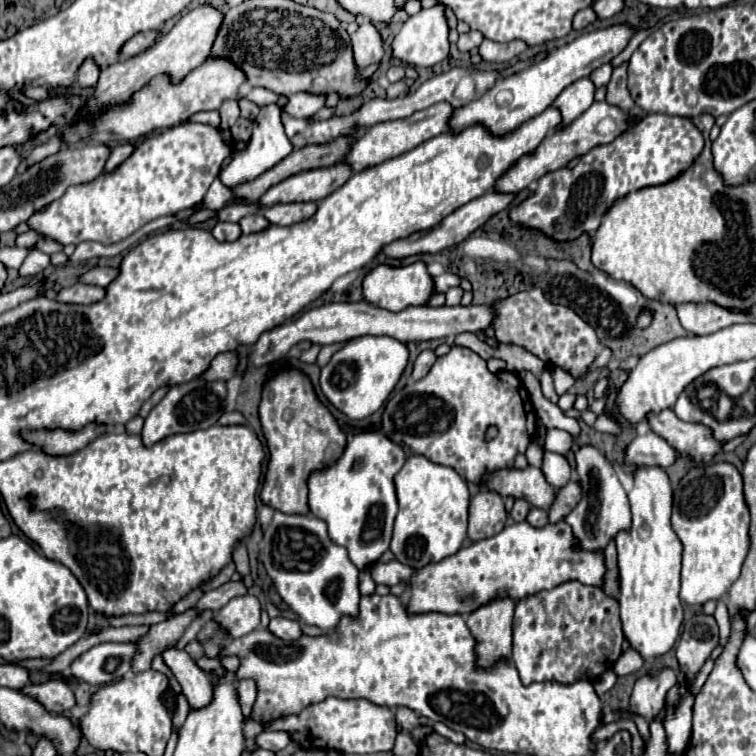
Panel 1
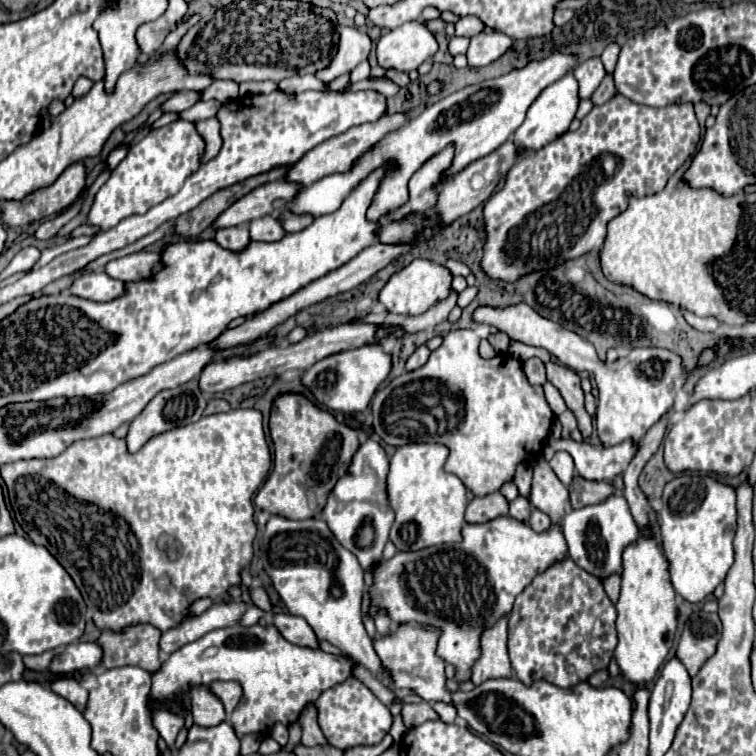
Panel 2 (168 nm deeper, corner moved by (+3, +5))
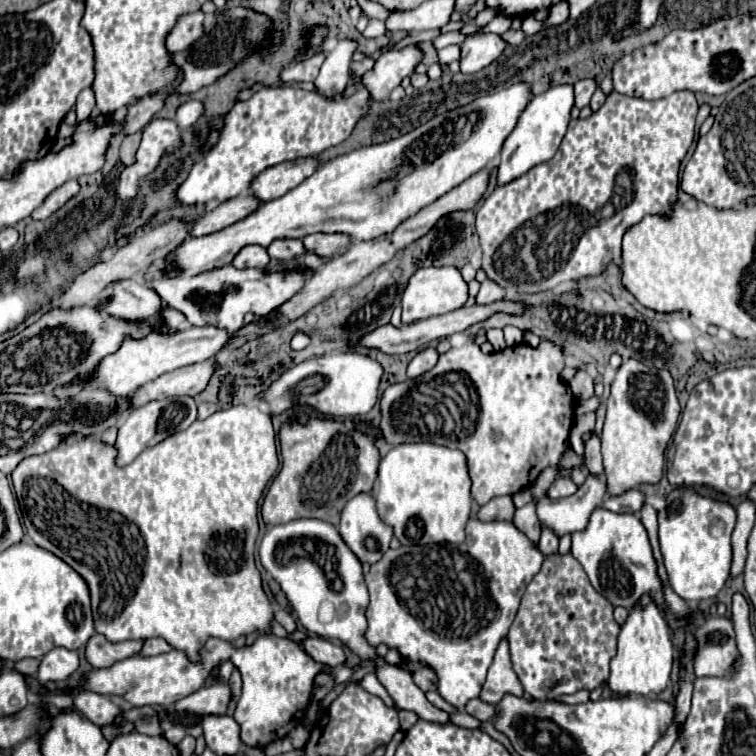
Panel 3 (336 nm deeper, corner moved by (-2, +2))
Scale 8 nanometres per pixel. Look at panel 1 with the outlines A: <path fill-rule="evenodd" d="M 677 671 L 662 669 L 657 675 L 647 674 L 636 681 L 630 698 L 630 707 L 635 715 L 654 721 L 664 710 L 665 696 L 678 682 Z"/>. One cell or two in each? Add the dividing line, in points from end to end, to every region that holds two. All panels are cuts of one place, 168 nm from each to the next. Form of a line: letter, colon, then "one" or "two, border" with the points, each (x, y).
A: one

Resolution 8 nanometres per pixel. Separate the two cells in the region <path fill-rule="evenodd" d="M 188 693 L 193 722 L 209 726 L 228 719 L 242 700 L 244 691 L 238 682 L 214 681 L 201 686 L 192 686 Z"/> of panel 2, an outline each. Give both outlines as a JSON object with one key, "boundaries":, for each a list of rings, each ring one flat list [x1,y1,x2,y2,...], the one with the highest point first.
{"boundaries":[[[214,681,208,685,214,695,220,699,225,714,231,716,244,694,241,684,235,681]],[[208,684,192,686,188,693,195,724,209,726,228,719,220,699,214,695]]]}

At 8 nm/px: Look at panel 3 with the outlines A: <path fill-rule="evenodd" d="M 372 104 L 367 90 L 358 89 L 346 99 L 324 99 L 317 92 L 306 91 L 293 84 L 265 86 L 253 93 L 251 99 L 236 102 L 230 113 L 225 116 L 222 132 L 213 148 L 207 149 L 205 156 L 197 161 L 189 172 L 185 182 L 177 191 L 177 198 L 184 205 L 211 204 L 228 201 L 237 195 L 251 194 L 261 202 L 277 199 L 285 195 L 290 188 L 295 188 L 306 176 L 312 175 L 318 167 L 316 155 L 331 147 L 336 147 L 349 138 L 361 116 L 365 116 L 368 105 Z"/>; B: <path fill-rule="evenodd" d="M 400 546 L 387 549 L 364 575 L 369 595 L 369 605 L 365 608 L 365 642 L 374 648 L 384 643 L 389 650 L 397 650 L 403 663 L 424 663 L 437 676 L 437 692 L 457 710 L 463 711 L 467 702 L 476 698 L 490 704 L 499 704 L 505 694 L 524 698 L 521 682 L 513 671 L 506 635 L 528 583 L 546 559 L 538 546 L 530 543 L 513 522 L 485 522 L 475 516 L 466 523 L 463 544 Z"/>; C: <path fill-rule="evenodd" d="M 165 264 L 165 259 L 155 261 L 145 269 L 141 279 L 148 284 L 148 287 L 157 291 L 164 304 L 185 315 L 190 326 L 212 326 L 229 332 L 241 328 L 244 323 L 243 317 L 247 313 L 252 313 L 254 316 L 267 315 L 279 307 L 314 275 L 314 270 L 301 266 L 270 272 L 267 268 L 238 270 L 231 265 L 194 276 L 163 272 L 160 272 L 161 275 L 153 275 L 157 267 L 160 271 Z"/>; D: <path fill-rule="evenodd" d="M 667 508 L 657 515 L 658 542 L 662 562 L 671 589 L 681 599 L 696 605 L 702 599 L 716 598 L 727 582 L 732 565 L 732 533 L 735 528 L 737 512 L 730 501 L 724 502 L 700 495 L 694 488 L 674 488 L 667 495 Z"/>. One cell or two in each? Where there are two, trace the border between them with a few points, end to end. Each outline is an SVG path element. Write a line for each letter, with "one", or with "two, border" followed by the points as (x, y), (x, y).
A: two, border (315, 158), (312, 156), (294, 158), (267, 166), (250, 181), (248, 184), (249, 192)
B: two, border (505, 638), (498, 644), (488, 666), (484, 683), (478, 694), (479, 697)
C: one
D: one

